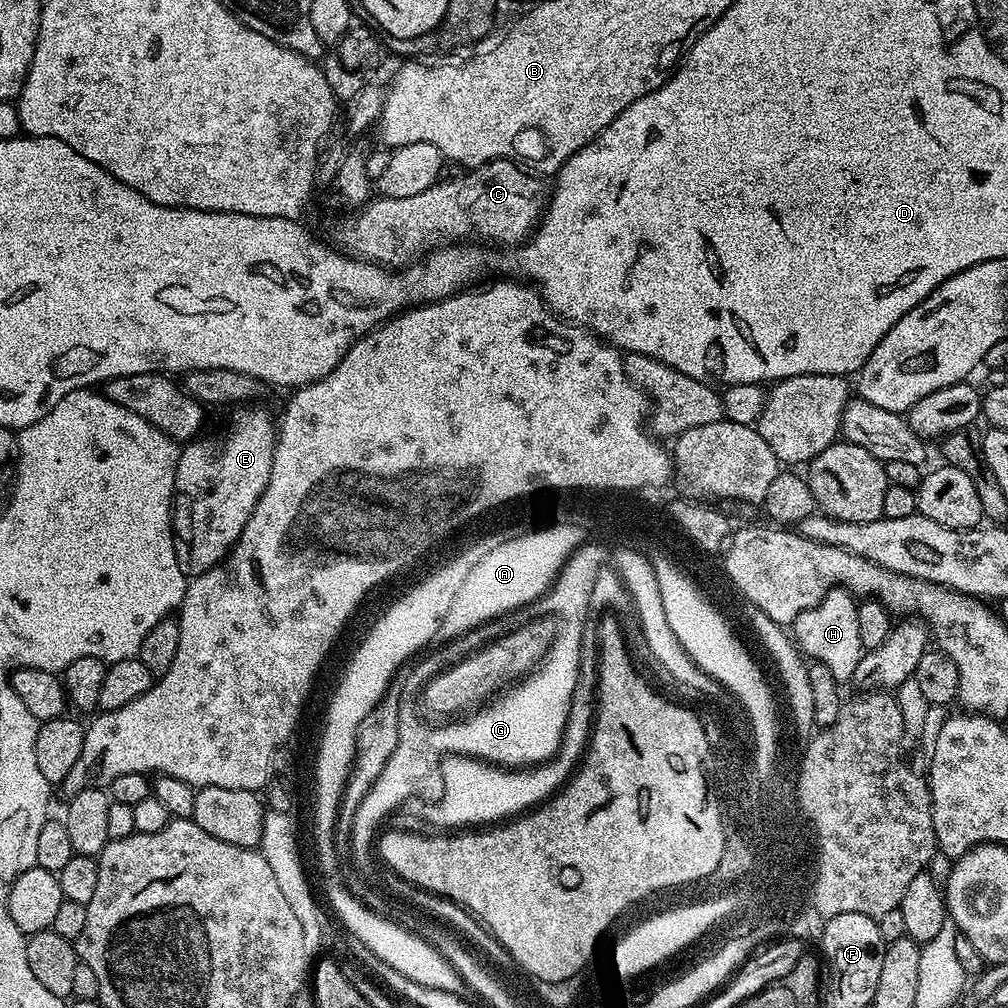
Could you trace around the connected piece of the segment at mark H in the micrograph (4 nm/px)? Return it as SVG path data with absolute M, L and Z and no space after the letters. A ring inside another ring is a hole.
M839 586L829 590L822 602L818 602L818 606L798 614L798 618L791 622L790 635L797 649L809 661L828 667L837 682L851 681L854 670L858 670L858 662L866 651L862 646L862 638L858 638L857 597L847 588Z

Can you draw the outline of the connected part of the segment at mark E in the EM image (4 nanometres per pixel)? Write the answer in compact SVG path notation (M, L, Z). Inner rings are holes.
M258 406L237 407L228 424L228 432L221 436L204 434L180 448L174 474L176 490L172 493L172 545L178 554L178 566L189 577L202 575L231 553L242 530L246 530L246 522L250 522L250 514L254 514L254 506L258 506L258 498L262 498L270 482L278 428L274 416L272 420L266 409L254 407Z

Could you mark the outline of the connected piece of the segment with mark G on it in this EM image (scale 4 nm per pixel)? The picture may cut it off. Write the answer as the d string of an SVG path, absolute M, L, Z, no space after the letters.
M580 636L556 641L555 651L548 656L547 665L538 678L517 683L517 689L495 697L484 714L468 724L452 726L440 732L464 732L464 756L487 760L496 756L501 766L535 766L540 756L548 756L556 748L556 736L560 736L560 724L564 724L564 708L568 708L568 692L572 692L572 680L576 680L576 643Z

